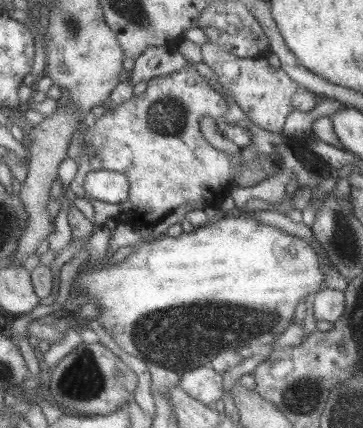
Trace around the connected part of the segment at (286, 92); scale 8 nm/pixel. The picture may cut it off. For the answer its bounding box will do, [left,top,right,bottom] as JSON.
[200,43,316,133]

